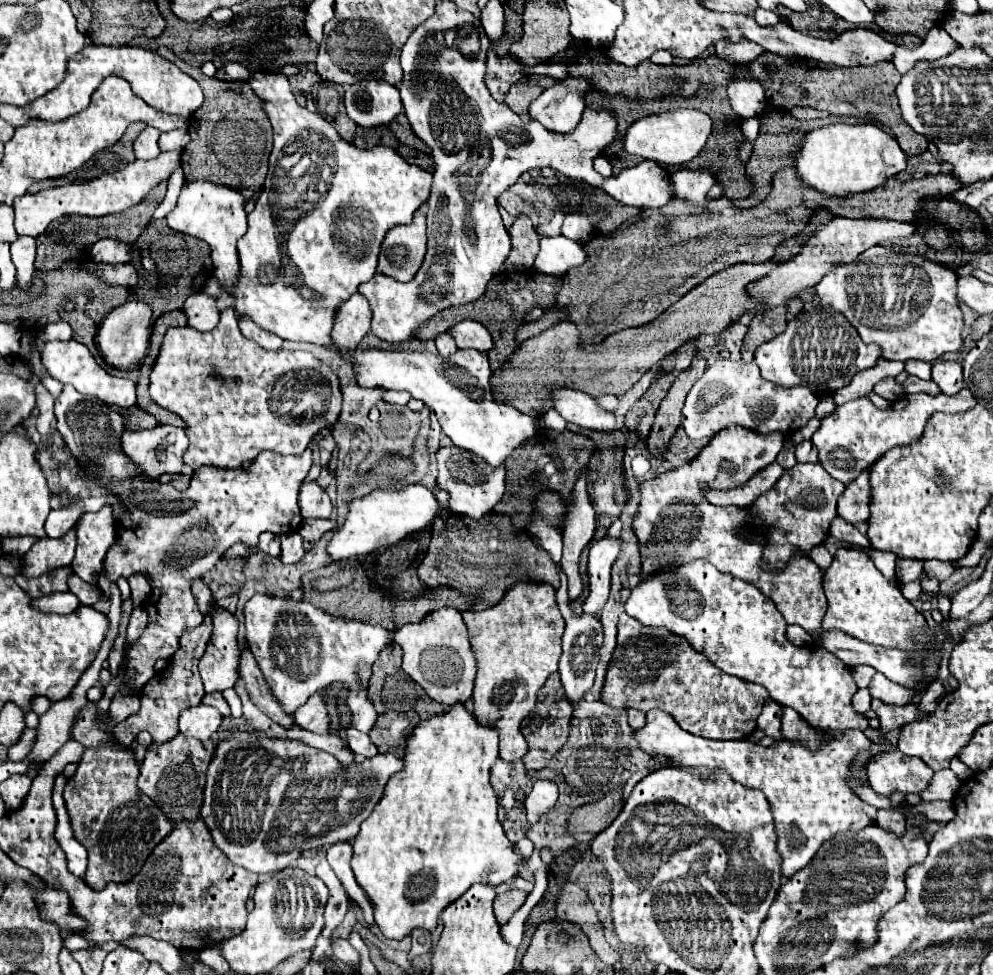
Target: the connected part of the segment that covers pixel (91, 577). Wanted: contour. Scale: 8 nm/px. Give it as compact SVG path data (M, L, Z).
M105 505L99 513L85 513L77 521L75 533L77 553L71 569L89 585L99 587L103 557L115 541L115 519L111 519L111 505Z

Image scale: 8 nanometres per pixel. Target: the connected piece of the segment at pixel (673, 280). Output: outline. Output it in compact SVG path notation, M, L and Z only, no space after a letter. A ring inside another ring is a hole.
M785 167L773 177L769 197L751 209L731 207L727 197L721 197L707 207L695 203L685 207L683 199L673 199L663 209L641 211L631 223L623 223L615 235L597 235L587 243L587 265L571 269L571 273L563 277L563 287L551 309L567 309L569 315L565 321L577 325L581 341L601 343L617 331L655 321L687 291L717 271L735 263L763 263L771 259L777 245L801 235L819 209L827 209L833 217L913 221L921 211L923 199L949 199L951 193L963 187L965 185L947 171L915 181L891 179L883 187L867 193L835 197L807 187L799 179L795 167ZM665 223L673 229L669 233L659 233L657 227Z

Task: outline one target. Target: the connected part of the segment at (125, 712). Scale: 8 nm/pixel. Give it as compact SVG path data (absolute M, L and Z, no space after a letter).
M117 691L111 699L111 707L109 707L109 713L113 717L113 721L109 723L107 729L113 729L117 723L121 723L125 717L137 713L141 707L141 701L139 701L139 695L137 693L129 693L129 695L123 695L121 691Z

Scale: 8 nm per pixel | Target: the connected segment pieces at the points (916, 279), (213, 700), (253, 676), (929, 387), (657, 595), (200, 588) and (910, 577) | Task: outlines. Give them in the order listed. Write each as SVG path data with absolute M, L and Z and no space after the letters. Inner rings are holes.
M871 247L859 255L855 263L841 265L827 273L827 277L815 285L815 291L821 305L843 313L865 343L877 343L883 359L937 361L941 355L959 351L963 345L957 275L953 269L929 259L917 257L915 261L911 255L899 255L887 247ZM895 267L899 267L899 273L893 273ZM899 283L903 283L903 287Z
M217 691L217 693L209 693L209 695L205 695L205 697L203 697L203 703L211 705L211 707L217 707L217 709L221 711L223 717L231 717L229 705L227 705L227 701L223 699L223 695L221 695L219 691Z
M243 651L241 653L241 681L245 683L249 695L251 695L251 701L265 713L269 715L275 723L279 723L283 729L295 729L295 721L289 713L285 713L279 705L279 701L275 699L275 695L269 691L265 679L263 679L263 673L259 671L257 667L257 661L253 659L251 651Z
M913 375L907 377L907 381L903 383L903 389L905 389L905 393L927 393L927 395L939 393L939 387L933 381L923 381L923 379L917 379Z
M691 561L683 563L679 567L667 569L667 571L655 571L651 577L645 577L637 587L631 589L631 595L625 603L627 615L641 621L643 625L653 627L667 627L669 631L687 637L687 641L693 645L693 649L699 649L711 663L715 663L721 671L735 675L743 681L753 681L763 685L771 699L777 703L795 709L809 725L821 727L827 731L845 731L845 729L861 729L867 731L867 719L859 715L851 707L851 697L857 691L857 685L853 681L851 669L843 665L835 655L831 655L827 649L821 649L817 645L803 645L795 647L789 643L785 629L787 623L781 613L777 613L775 603L759 593L755 585L725 575L711 567L707 561Z
M193 581L193 593L195 593L195 597L197 597L197 603L199 603L199 609L203 611L203 615L207 615L207 613L211 613L211 591L209 591L209 587L203 583L203 581Z
M897 559L897 569L895 571L897 571L897 579L901 583L915 581L921 575L921 571L923 571L923 561L911 561L911 559L899 561Z

